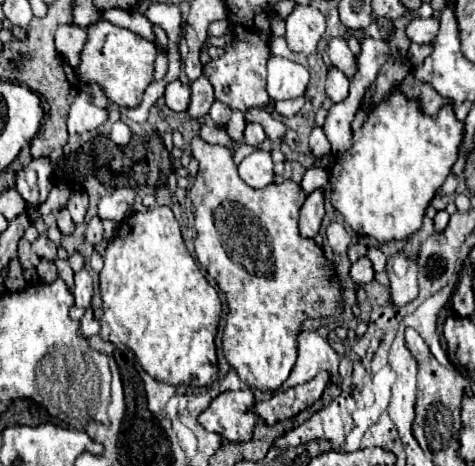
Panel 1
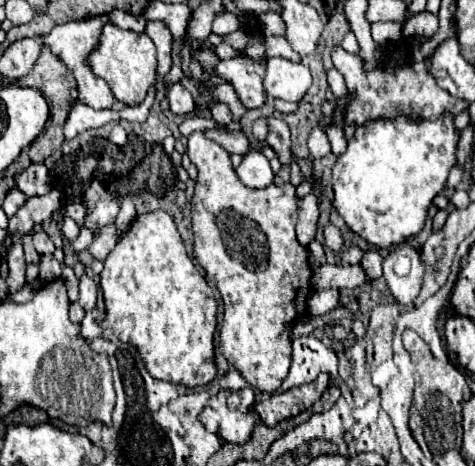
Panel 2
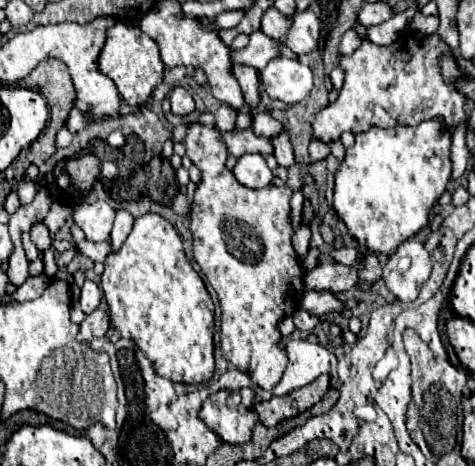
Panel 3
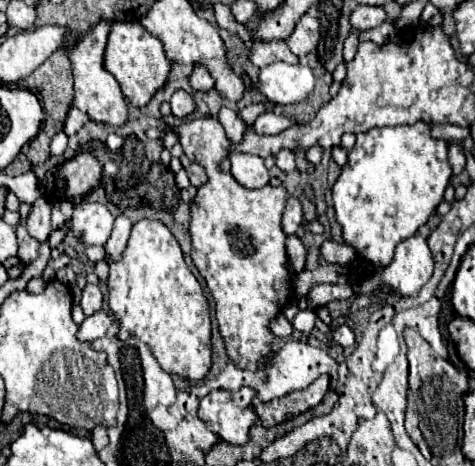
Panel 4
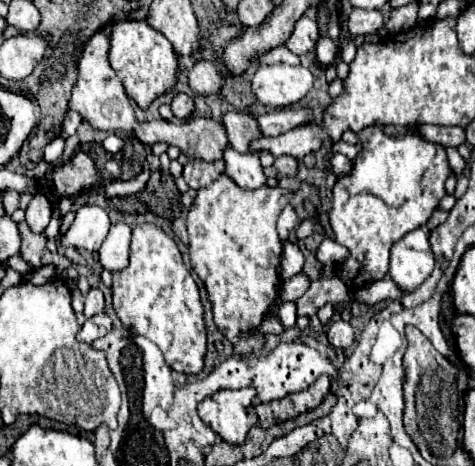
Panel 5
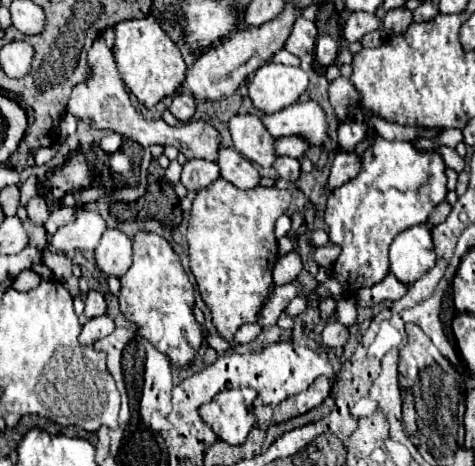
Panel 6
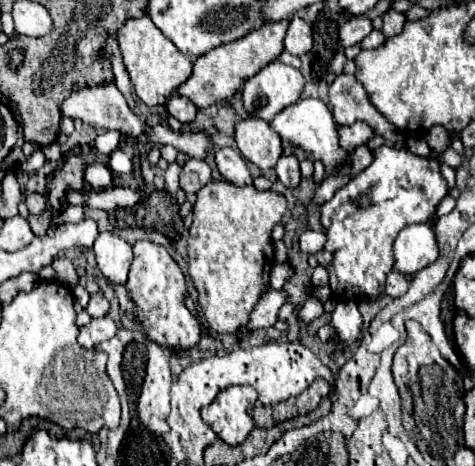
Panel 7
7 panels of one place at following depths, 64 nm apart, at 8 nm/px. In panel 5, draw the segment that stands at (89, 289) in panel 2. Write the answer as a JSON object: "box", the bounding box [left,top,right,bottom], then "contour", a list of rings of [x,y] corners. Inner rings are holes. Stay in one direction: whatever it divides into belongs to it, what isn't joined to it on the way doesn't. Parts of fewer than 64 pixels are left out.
{"box":[84,288,104,318],"contour":[[[92,288],[84,298],[84,316],[92,318],[100,312],[104,312],[104,296],[98,288]]]}

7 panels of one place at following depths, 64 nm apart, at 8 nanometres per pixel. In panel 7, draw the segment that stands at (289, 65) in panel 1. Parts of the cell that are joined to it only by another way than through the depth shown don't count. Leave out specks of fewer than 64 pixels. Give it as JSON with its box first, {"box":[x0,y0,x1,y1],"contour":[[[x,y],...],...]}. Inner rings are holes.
{"box":[242,60,303,122],"contour":[[[274,60],[244,82],[242,104],[252,118],[270,122],[280,110],[298,102],[303,88],[300,70]]]}

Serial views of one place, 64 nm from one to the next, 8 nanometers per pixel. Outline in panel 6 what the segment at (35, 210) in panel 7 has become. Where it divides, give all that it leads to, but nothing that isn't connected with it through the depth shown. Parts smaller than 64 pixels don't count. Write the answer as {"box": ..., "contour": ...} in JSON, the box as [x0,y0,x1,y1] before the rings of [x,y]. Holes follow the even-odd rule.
{"box":[26,198,50,224],"contour":[[[30,198],[28,204],[26,204],[26,210],[28,210],[28,218],[34,224],[44,224],[48,220],[48,214],[50,214],[44,198]]]}

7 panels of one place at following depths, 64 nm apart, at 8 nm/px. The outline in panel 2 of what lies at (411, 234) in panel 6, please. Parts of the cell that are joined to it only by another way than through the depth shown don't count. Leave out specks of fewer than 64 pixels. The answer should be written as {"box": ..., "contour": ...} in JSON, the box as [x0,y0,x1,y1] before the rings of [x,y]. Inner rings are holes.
{"box":[384,244,424,302],"contour":[[[400,244],[394,252],[390,252],[390,256],[384,260],[384,278],[396,302],[414,302],[424,278],[424,262],[420,256],[420,248]]]}

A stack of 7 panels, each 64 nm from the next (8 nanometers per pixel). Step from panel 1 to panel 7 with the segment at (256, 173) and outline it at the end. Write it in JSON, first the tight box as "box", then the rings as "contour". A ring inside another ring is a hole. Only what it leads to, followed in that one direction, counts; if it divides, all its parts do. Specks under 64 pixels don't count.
{"box":[214,148,252,186],"contour":[[[218,148],[214,152],[214,162],[222,178],[236,186],[246,186],[252,184],[250,170],[246,166],[246,160],[240,156],[236,148]]]}

